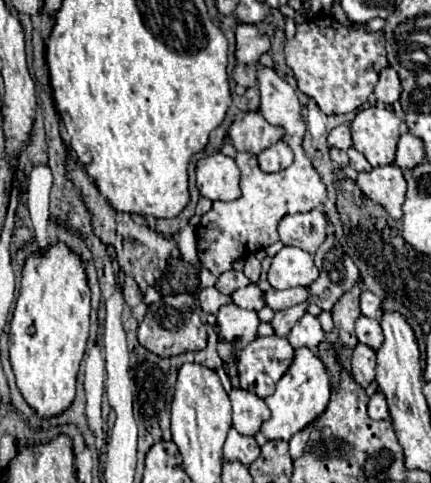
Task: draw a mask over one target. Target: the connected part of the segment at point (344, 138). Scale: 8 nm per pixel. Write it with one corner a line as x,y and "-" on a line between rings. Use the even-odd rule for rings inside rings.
336,126
336,128
328,134
328,146
330,146
330,148
338,148
338,150
348,150
348,148
352,146
350,128
348,128
348,126

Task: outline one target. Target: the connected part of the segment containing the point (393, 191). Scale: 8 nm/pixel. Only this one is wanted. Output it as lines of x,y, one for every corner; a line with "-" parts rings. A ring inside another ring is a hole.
396,164
378,166
372,172
360,172
356,184
372,202
384,206
384,210
400,220
402,218
402,202
406,194
406,180
402,170

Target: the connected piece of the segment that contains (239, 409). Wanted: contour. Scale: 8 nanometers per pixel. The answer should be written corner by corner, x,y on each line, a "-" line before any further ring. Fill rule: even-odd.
232,388
230,402
232,402
232,410
234,410
232,422
240,434
254,436
260,430
262,422
270,418
270,410
264,404
264,400
248,390

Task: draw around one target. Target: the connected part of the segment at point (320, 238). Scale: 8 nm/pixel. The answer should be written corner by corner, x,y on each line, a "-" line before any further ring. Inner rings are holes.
310,210
304,214
284,216
280,220
278,232
286,246
298,246
308,254
314,254
326,238
326,216
322,210

